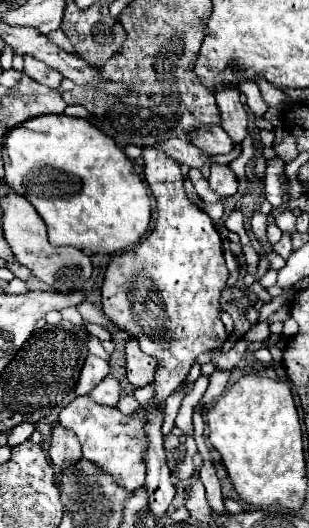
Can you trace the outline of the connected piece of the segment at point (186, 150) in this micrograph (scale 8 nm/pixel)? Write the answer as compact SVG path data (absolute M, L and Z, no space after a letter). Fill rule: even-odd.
M172 138L172 140L164 140L164 142L156 142L154 148L162 150L164 154L170 154L170 158L174 158L176 162L182 162L190 168L202 168L204 164L212 164L212 158L204 158L200 156L200 150L194 148L188 140L180 140L180 138Z

